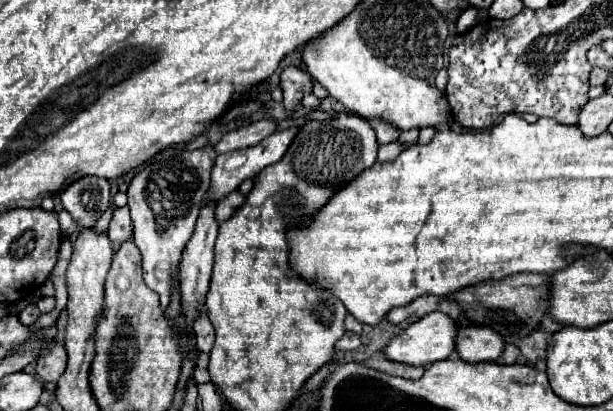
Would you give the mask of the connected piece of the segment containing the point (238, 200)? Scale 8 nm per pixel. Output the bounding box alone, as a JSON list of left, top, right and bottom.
[216,191,244,223]

